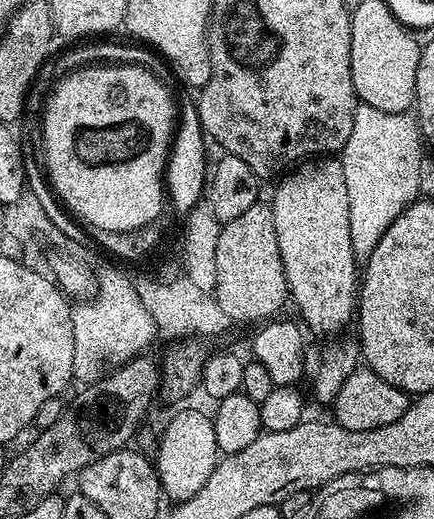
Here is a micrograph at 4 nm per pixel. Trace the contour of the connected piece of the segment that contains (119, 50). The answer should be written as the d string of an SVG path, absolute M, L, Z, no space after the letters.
M96 39L91 43L76 43L73 49L64 49L48 58L42 63L38 75L32 80L32 88L28 91L28 97L24 100L24 112L22 122L24 121L24 137L22 133L22 144L20 150L24 156L24 180L30 194L42 205L50 223L58 227L63 235L66 235L69 246L84 249L90 244L90 233L87 228L65 206L59 197L56 196L46 172L46 162L42 156L42 118L44 116L44 106L48 100L49 92L55 89L56 84L62 78L74 73L78 69L86 69L89 65L133 65L142 67L142 71L150 71L163 85L171 86L174 81L174 74L167 61L159 53L151 48L145 47L140 43L131 43L132 45L119 45L112 39Z

